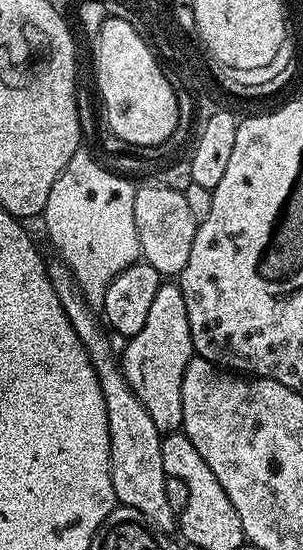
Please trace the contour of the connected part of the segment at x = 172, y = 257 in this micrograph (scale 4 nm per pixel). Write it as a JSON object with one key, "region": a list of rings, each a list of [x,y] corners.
{"region":[[[154,181],[149,185],[138,186],[135,190],[135,229],[139,229],[141,259],[161,276],[177,277],[187,265],[187,257],[191,257],[191,245],[195,241],[199,220],[191,217],[184,191],[167,189]]]}

